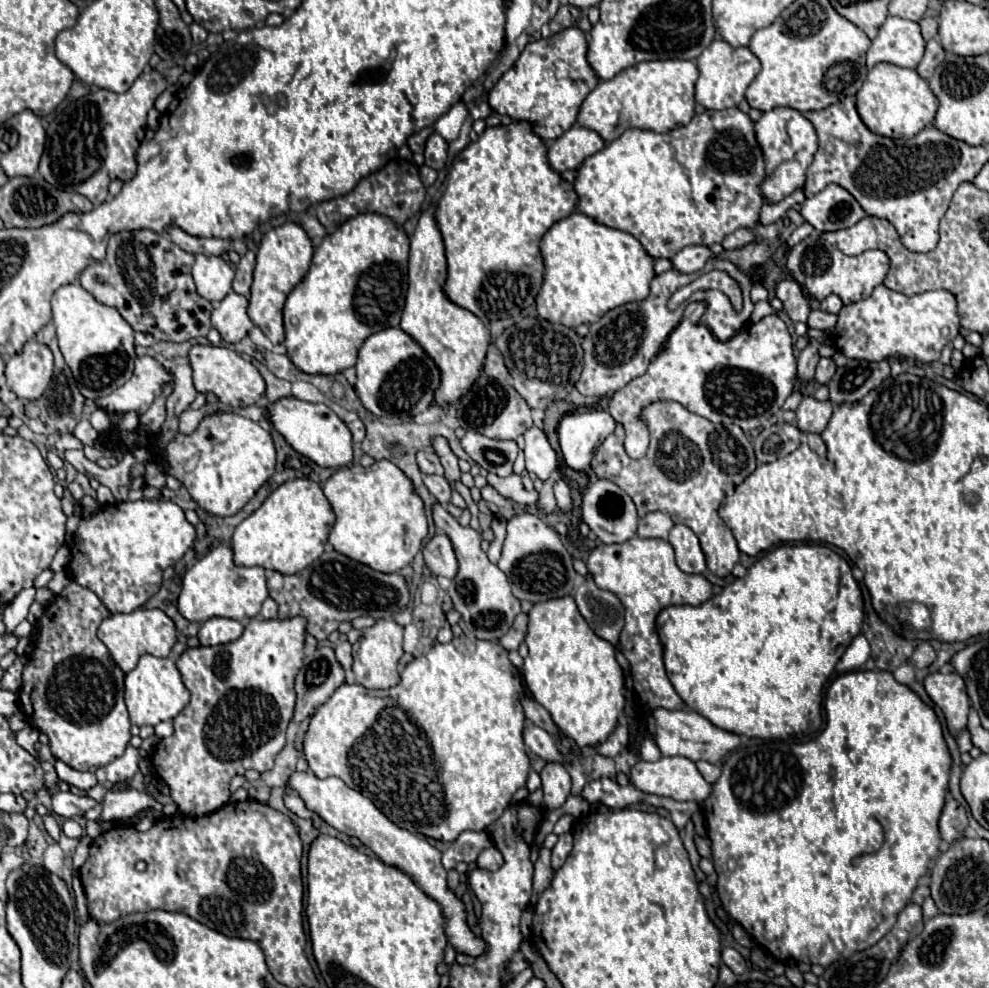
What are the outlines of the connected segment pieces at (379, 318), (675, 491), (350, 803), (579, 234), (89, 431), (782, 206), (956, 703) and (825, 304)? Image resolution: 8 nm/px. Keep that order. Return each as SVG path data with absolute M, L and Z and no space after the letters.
M365 212L365 214L353 216L351 220L343 222L333 234L325 236L323 244L313 254L313 262L311 262L307 276L301 280L301 284L297 284L293 288L293 292L289 294L289 298L285 302L285 310L283 310L283 316L285 316L285 346L287 346L287 354L293 360L293 364L307 374L337 374L337 372L343 372L345 368L355 366L357 352L359 352L359 348L361 348L361 344L365 342L367 336L371 336L379 330L391 328L391 326L399 326L401 312L403 312L403 306L405 306L405 294L407 294L407 256L409 256L409 238L407 238L405 230L401 226L397 226L393 220L387 220L387 216L379 216L375 212Z
M657 400L657 402L651 402L647 408L643 408L641 420L647 424L647 428L651 432L651 446L649 446L647 456L643 456L641 460L631 460L627 456L627 452L623 450L625 430L621 424L617 424L615 432L611 436L607 436L605 442L595 452L595 456L591 460L591 470L597 474L597 478L611 480L619 488L623 488L633 498L639 516L659 510L659 512L669 514L675 524L689 526L701 542L701 548L703 548L705 560L707 560L707 568L715 576L729 576L735 562L739 562L739 548L735 546L735 538L733 538L731 530L725 526L725 522L719 518L717 510L719 510L721 500L726 497L727 484L733 482L733 486L727 488L727 494L732 493L739 482L743 482L755 470L757 462L755 462L755 454L753 454L753 444L747 440L747 436L743 434L743 430L739 426L731 426L727 430L725 426L717 426L711 420L689 412L681 404L667 402L667 400Z
M311 770L305 772L293 772L287 778L287 788L291 788L297 796L303 798L305 806L315 812L323 822L331 824L335 830L359 838L367 848L371 848L385 864L389 866L397 866L403 872L411 874L417 882L417 886L431 896L433 900L437 900L443 908L443 914L447 918L447 938L453 944L453 948L457 952L465 952L471 956L479 956L485 952L485 942L481 938L477 938L465 920L465 906L461 900L455 898L455 894L447 888L447 872L441 864L441 852L437 848L433 848L425 838L419 838L399 826L395 826L391 820L387 820L387 816L383 816L383 812L379 812L379 808L375 808L375 804L371 804L371 800L367 800L367 796L363 796L361 792L355 792L353 788L349 788L343 780L331 776L331 778L317 778Z
M581 212L569 214L547 230L541 240L541 254L545 260L545 280L535 300L537 312L541 318L569 328L593 324L617 306L647 298L649 282L655 276L655 260L635 236L599 224Z
M83 418L83 420L77 424L77 428L73 430L73 436L75 436L77 440L81 440L83 444L93 446L93 442L99 438L99 432L89 424L87 418Z
M795 190L793 194L789 194L789 196L783 198L781 202L775 202L775 204L765 202L763 208L761 208L761 224L771 224L771 222L783 218L785 212L787 212L791 206L795 206L797 202L801 204L803 200L805 200L805 194L803 194L801 190Z
M935 672L925 678L925 690L931 700L943 710L949 732L953 736L959 736L959 732L967 726L969 714L969 696L965 692L963 678L957 672Z
M835 294L827 296L827 298L821 302L821 310L823 310L823 312L837 314L841 308L843 308L843 302L841 302L841 298L839 298L839 296L835 296Z

